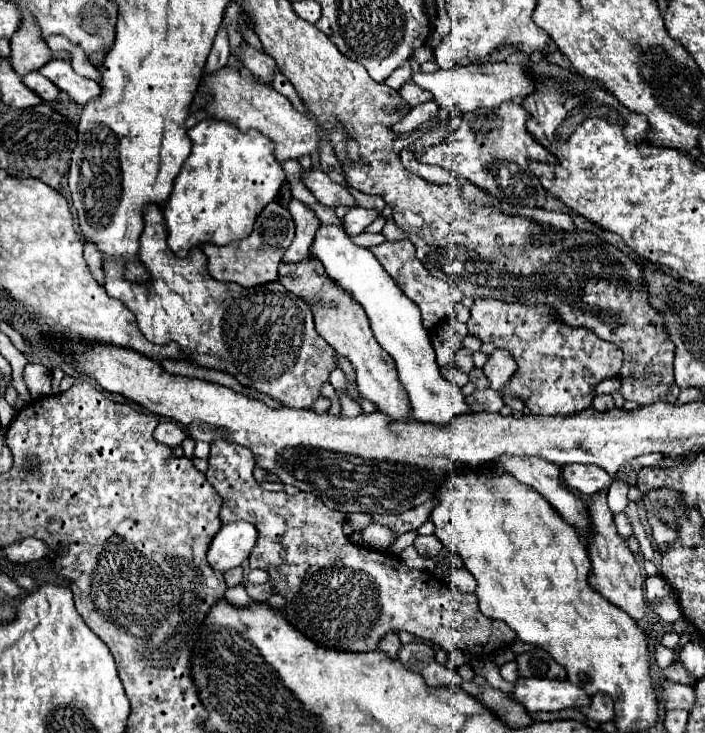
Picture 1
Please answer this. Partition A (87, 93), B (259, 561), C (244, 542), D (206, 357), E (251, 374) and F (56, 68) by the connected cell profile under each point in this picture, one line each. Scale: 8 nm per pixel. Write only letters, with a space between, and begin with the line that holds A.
A F
B
C
D E

